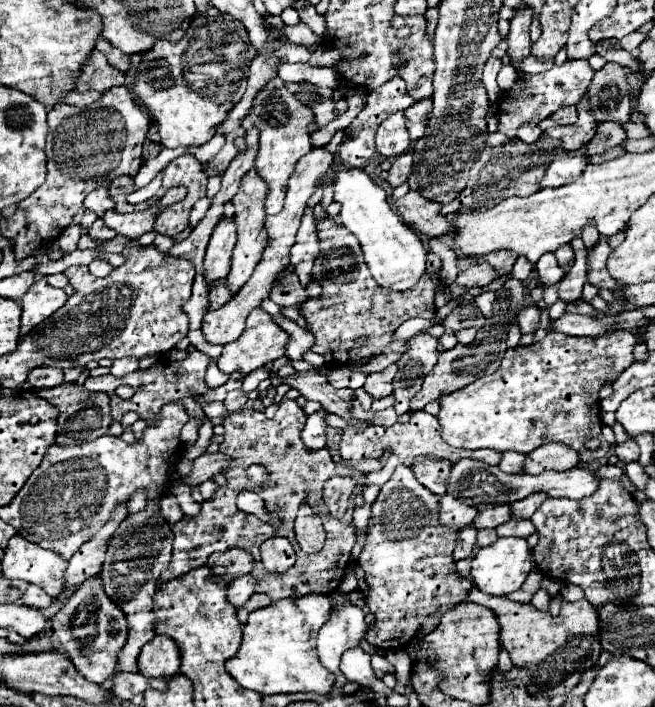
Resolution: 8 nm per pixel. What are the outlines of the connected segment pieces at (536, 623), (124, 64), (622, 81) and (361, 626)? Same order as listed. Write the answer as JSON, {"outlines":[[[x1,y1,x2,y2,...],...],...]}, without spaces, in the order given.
{"outlines":[[[476,586,470,590,468,600,490,608,498,616,500,646,510,654,516,668,526,668,530,672,530,680,526,682,528,690,556,686,568,674,590,670,598,662,602,652,598,642,598,614,594,614,594,606,590,606,586,600,562,602,556,616,550,612,540,612,532,604,518,604,508,598,484,594]],[[100,38,100,40,98,40,98,44,96,44,96,50,104,52,104,54,110,58,110,64,112,64,114,68,118,68,120,72,124,72,124,74,126,74,126,72,130,70,130,56,122,54,118,48,110,46,110,42,106,42,104,38]],[[608,62,590,82,590,106,598,122,628,122,630,120,630,96,628,74,632,70,614,62]],[[346,602,332,610,330,622,318,632,318,652,320,656,336,656,340,660,342,652,360,646,360,640,368,632,368,622,364,610]]]}

